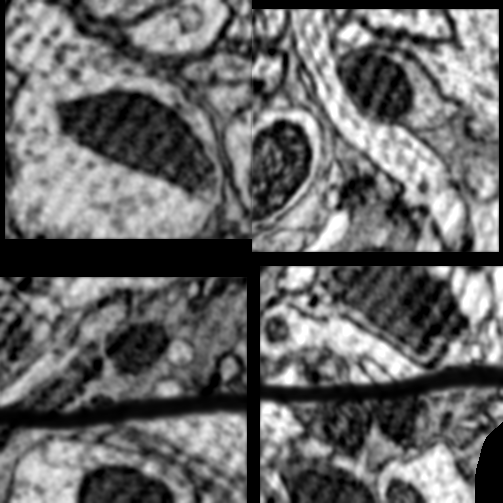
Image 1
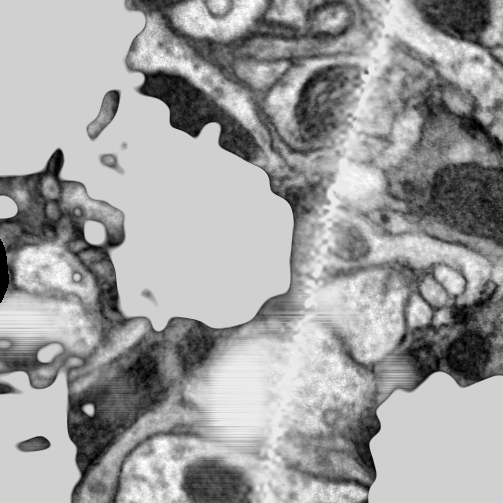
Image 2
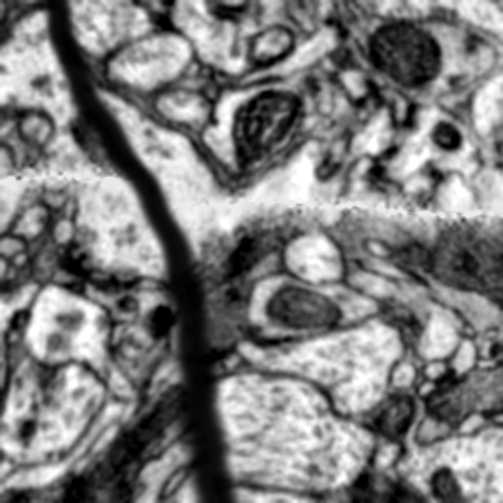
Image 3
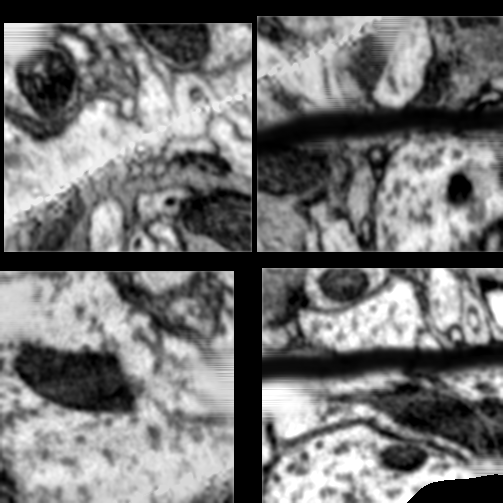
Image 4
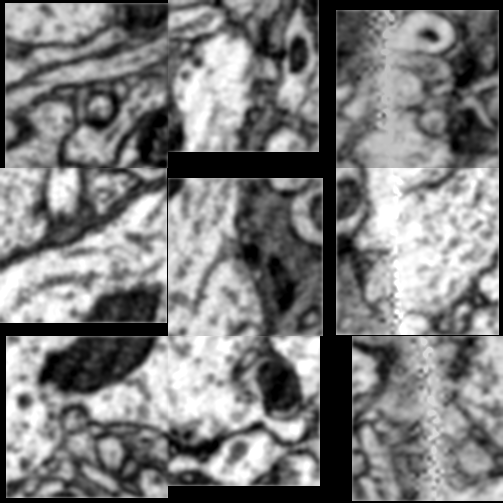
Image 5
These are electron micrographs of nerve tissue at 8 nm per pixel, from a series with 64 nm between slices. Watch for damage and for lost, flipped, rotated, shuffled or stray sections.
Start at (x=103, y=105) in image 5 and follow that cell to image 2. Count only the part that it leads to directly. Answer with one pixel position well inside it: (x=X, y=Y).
(x=330, y=20)

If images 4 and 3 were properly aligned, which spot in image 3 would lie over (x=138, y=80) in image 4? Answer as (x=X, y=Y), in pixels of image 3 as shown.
(x=366, y=108)

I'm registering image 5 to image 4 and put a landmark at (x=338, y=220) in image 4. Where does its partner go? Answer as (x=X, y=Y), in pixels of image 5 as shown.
(x=485, y=491)

